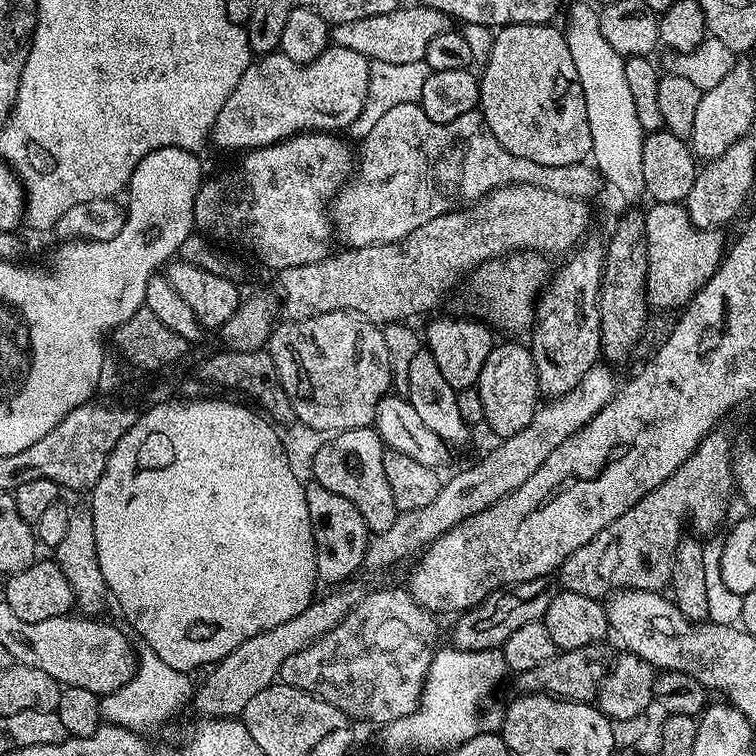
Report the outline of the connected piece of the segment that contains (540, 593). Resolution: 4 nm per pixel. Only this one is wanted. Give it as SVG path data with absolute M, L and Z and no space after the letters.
M543 576L491 592L476 608L470 608L455 617L456 625L452 628L451 647L460 648L464 652L503 649L506 638L510 638L514 630L543 621L546 610L552 599L556 597L557 591L557 581L552 576Z

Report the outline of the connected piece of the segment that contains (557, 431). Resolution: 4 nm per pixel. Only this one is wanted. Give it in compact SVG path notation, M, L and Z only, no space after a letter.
M598 362L584 375L582 382L574 386L574 390L541 403L534 418L530 418L530 426L526 426L526 430L518 430L518 434L503 437L481 458L480 464L462 469L449 480L447 477L441 483L434 502L418 506L418 510L400 512L394 518L390 530L377 532L369 539L363 567L372 572L380 572L407 556L415 557L439 536L446 534L446 530L486 510L486 506L494 506L494 502L498 502L498 498L506 498L510 490L518 490L518 486L522 486L526 478L531 478L534 470L538 470L538 466L542 466L542 462L546 462L546 458L550 458L550 454L554 454L554 450L558 450L558 446L562 446L570 434L582 430L582 426L586 426L594 414L598 414L614 399L618 383L615 374L607 367L611 368L607 363Z

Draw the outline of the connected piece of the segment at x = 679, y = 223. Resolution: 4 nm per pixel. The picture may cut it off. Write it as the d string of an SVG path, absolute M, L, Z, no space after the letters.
M653 203L652 209L644 212L646 218L646 258L648 269L646 270L646 299L649 309L676 308L683 309L710 282L712 275L718 270L720 261L724 259L726 244L724 245L724 232L714 228L696 228L694 222L690 222L688 210L683 203L658 204Z

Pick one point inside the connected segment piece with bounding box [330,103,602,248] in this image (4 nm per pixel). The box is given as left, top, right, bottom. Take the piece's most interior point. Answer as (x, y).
(409, 170)

